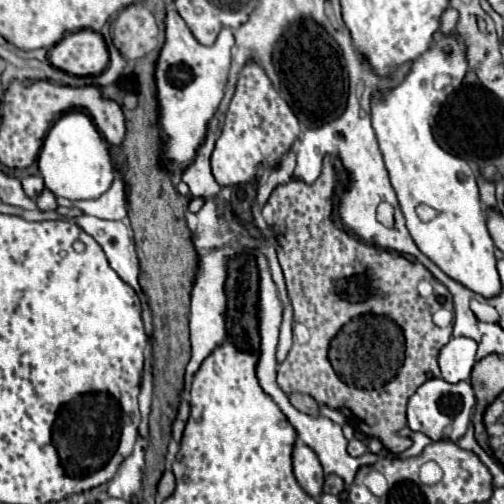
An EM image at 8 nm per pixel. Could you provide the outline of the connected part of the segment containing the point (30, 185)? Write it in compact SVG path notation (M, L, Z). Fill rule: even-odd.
M28 176L24 180L24 192L30 196L30 198L36 198L36 194L44 188L44 182L40 176Z

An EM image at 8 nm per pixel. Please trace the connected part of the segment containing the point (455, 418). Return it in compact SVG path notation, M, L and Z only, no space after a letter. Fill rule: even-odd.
M432 378L424 382L408 400L408 428L426 434L430 440L454 440L458 442L470 424L470 412L474 408L474 390L468 382L450 384L442 378Z

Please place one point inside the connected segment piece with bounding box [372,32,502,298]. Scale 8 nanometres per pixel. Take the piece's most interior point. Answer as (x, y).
(457, 240)

